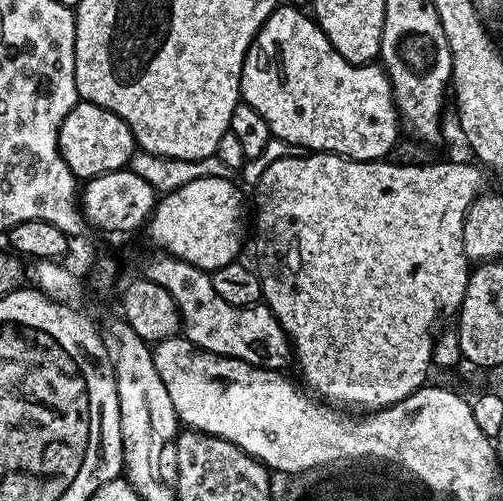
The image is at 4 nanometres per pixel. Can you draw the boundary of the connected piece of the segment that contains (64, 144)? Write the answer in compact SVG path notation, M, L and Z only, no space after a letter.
M80 102L72 110L68 110L68 118L60 126L58 149L68 162L68 170L82 182L112 170L127 167L134 157L136 145L132 130L112 110L104 110L95 104Z

